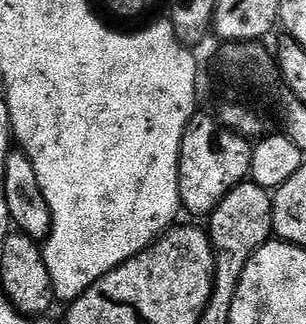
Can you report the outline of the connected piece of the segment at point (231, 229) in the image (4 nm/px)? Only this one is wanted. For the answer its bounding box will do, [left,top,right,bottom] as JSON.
[206,182,273,291]

